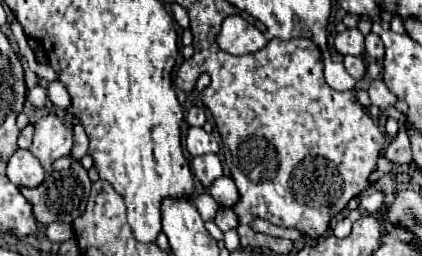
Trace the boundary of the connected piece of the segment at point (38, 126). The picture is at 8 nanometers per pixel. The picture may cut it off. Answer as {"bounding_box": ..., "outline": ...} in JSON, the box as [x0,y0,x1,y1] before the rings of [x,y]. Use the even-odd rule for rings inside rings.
{"bounding_box":[29,112,73,174],"outline":[[[55,112],[41,116],[33,124],[33,128],[35,134],[29,152],[41,162],[43,170],[51,174],[53,172],[51,164],[61,156],[69,156],[73,148],[73,128],[67,126],[67,122]]]}

